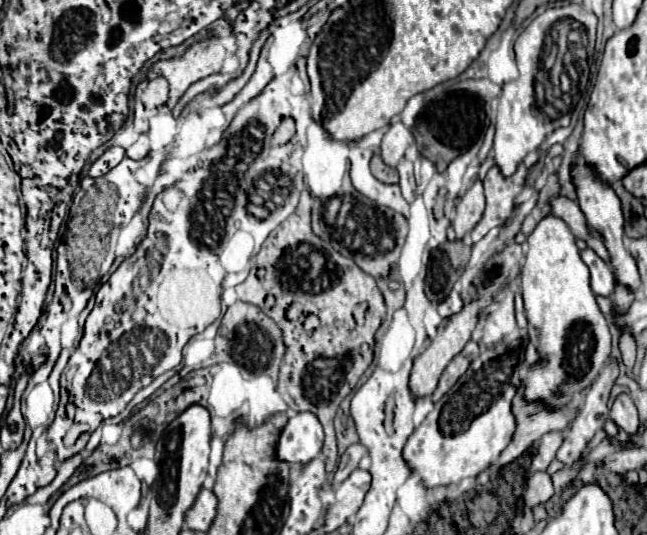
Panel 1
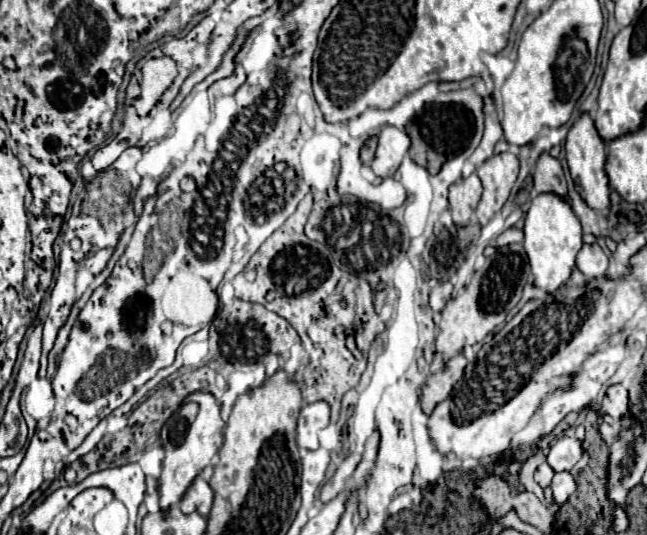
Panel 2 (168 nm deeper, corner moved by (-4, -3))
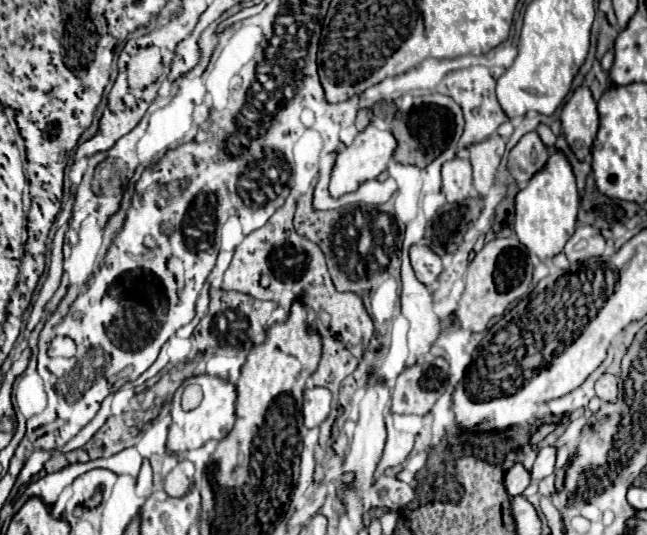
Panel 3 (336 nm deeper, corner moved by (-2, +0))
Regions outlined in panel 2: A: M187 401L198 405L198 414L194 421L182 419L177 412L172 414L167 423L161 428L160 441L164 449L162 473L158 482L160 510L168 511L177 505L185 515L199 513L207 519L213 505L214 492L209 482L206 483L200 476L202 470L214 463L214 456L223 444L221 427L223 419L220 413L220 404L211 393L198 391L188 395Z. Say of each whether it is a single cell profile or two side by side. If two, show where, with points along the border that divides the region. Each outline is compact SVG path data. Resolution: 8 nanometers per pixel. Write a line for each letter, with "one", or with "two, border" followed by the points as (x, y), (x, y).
A: two, border (198, 475), (186, 490), (177, 504)

